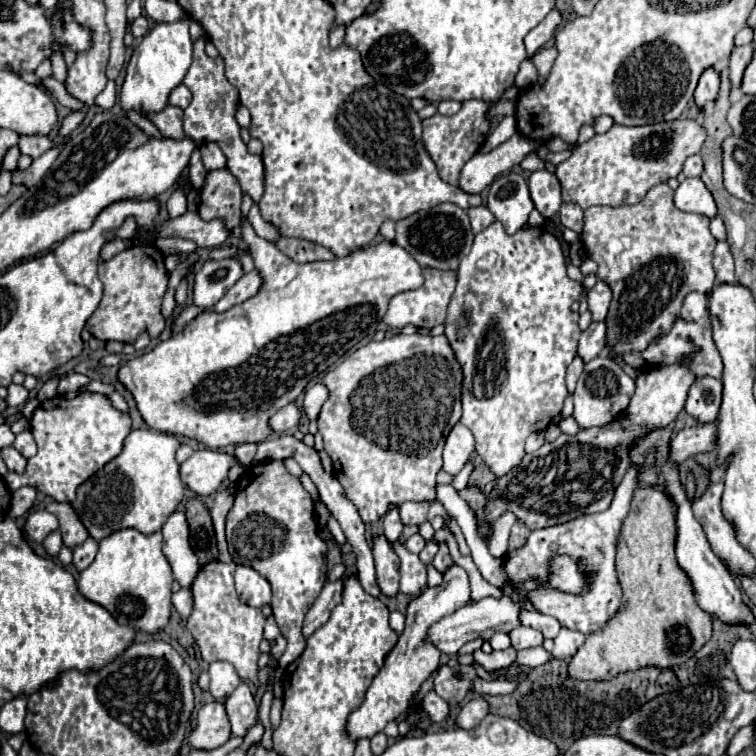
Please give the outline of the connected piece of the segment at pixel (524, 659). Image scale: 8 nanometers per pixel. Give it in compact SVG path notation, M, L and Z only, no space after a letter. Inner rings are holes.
M538 646L538 648L526 648L526 650L520 650L520 652L518 652L518 658L516 658L516 664L536 668L536 666L546 664L548 660L550 660L550 652L546 652L542 646Z

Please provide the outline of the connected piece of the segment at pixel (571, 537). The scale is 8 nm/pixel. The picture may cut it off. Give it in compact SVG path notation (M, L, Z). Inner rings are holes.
M636 464L626 470L608 510L596 512L596 514L584 514L584 516L578 516L576 520L548 526L542 530L532 530L528 540L524 542L524 546L508 550L508 554L504 558L504 570L506 570L510 584L516 586L518 590L524 590L522 586L528 580L534 580L536 588L526 592L528 600L536 606L538 612L554 616L562 628L578 630L584 634L596 632L620 608L622 588L620 588L618 572L616 572L616 544L620 540L622 522L630 512L632 494L640 486L638 474L640 474L640 468L636 468ZM562 554L572 556L572 560L576 560L580 564L580 572L584 572L584 576L588 576L588 580L590 580L586 592L582 592L580 596L572 596L568 592L560 592L560 590L554 590L548 586L550 562Z

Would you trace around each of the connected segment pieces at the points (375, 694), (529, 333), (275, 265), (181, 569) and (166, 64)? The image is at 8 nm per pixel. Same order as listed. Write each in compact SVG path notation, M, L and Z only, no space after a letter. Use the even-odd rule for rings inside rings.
M454 564L442 574L442 584L438 584L434 588L426 588L418 598L414 598L408 604L406 628L400 634L398 644L386 656L382 670L372 680L362 706L356 708L348 716L346 730L348 730L350 738L354 738L354 740L372 738L376 732L382 732L388 722L392 722L394 718L398 718L400 714L404 714L408 710L408 700L420 690L422 682L430 676L430 672L440 666L440 658L442 658L442 652L438 648L434 648L434 644L428 644L428 628L432 624L436 624L436 620L452 614L456 608L460 608L468 602L470 602L468 574L464 568Z
M496 220L492 222L486 230L482 230L480 234L476 234L474 238L474 246L466 258L462 258L458 272L456 272L456 292L448 304L448 316L446 316L446 330L444 334L450 340L450 346L456 352L458 362L462 364L462 372L464 372L464 384L462 384L462 418L460 422L470 428L470 432L476 438L476 452L482 456L482 460L490 466L490 470L496 476L504 476L506 472L510 472L514 466L518 466L524 458L524 442L532 432L540 432L546 430L546 426L554 420L554 416L558 416L562 412L562 404L564 398L568 394L566 390L566 368L572 362L574 354L576 354L576 346L578 346L578 338L580 338L580 328L578 328L578 314L572 312L572 304L576 300L580 300L582 294L582 286L574 280L570 280L566 276L566 260L564 260L564 252L560 242L546 230L542 228L534 228L534 226L524 226L520 228L516 234L506 234L504 226Z
M248 220L244 222L242 240L248 244L262 278L258 294L228 312L200 314L180 334L160 342L148 354L130 360L118 372L120 382L132 392L136 406L150 428L194 438L210 450L242 442L264 442L268 434L272 434L268 420L280 408L296 400L310 380L320 372L326 372L364 336L374 334L388 310L388 302L396 294L416 290L424 284L422 266L416 264L404 248L388 240L356 250L346 258L310 264L296 264L290 260L276 244L260 238Z
M174 512L162 528L164 534L164 556L170 562L174 578L180 586L192 586L200 564L190 546L190 532L184 512Z
M188 20L174 24L156 24L150 34L136 46L126 68L126 80L120 92L120 106L124 112L138 112L142 116L162 112L168 106L170 92L182 82L192 62L192 40L188 34Z

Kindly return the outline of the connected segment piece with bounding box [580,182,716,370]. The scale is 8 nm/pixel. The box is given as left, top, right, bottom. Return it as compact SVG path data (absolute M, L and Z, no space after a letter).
M662 182L638 204L590 206L584 212L584 230L580 238L586 254L598 262L596 276L608 282L614 292L606 316L610 356L622 354L636 370L644 366L640 352L650 340L672 328L684 296L694 290L710 294L716 282L712 268L716 238L708 228L710 218L678 210L672 198L674 190Z

